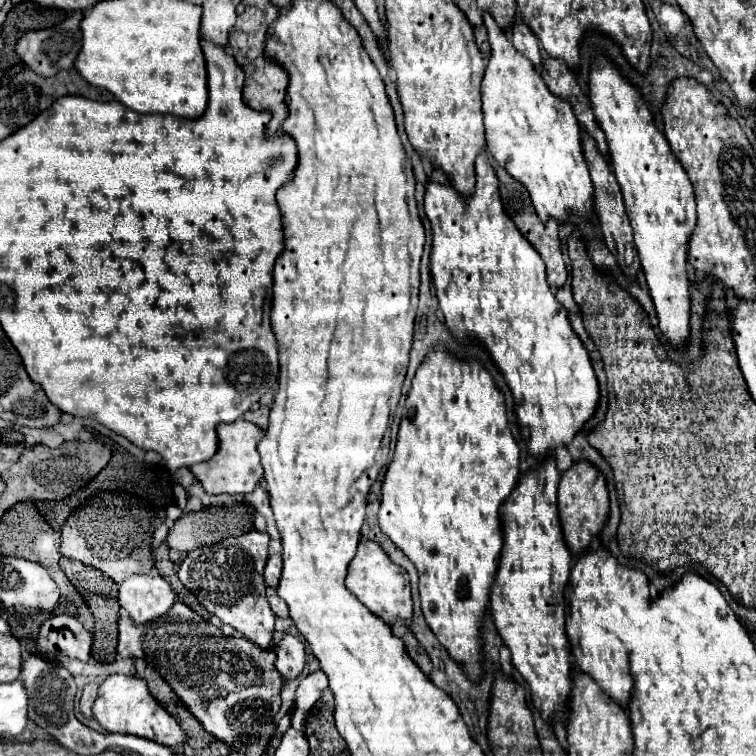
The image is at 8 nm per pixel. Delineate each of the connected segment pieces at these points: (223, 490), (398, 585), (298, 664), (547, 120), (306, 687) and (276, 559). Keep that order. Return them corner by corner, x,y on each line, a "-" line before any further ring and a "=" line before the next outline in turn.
236,420
232,424
218,424
218,450
208,462
200,462
190,466
190,472
202,484
208,494
246,494
252,492
254,486
262,478
262,464
260,454
256,450
264,432
246,420
=
362,540
358,544
358,552
354,560
348,566
348,576
346,576
346,588
376,616
380,616
386,624
394,622
404,622
410,624
412,620
412,598
410,598
410,580
408,572
394,564
388,554
370,540
=
286,634
286,636
274,646
274,652
276,652
276,656
278,656
278,660
276,660
276,670
280,672
282,680
284,680
284,682
296,680
296,678
300,676
300,672
304,670
306,646
304,646
298,638
=
484,12
484,26
488,30
490,58
480,94
488,152
526,186
540,220
554,218
566,222
570,210
588,218
594,194
580,146
580,124
572,104
550,92
534,64
514,48
506,30
488,12
=
322,670
308,674
298,690
296,690
296,712
292,714
292,726
296,730
304,730
306,724
306,714
314,706
314,702
322,696
322,692
328,688
328,678
=
270,556
268,558
268,564
264,568
264,582
266,586
270,588
276,588
278,580
280,580
280,574
282,574
282,556

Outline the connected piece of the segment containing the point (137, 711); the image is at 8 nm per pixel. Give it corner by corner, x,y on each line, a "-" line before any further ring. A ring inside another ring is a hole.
114,674
108,676
100,688
98,698
94,702
94,718
100,722
100,726
106,732
122,732
122,734
134,734
170,748
176,748
184,744
186,734
178,726
178,722
152,698
152,694
146,688
146,682
138,676
126,676
126,674

